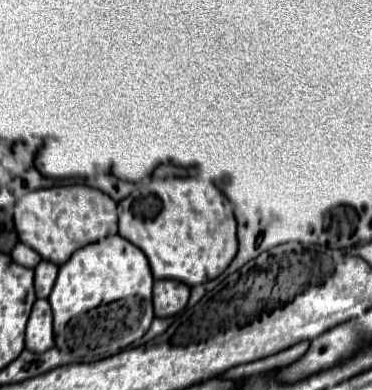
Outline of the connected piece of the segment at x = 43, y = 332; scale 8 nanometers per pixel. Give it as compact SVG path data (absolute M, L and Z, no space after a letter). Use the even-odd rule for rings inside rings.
M36 299L26 325L26 349L42 353L52 347L54 347L52 309L48 299Z

